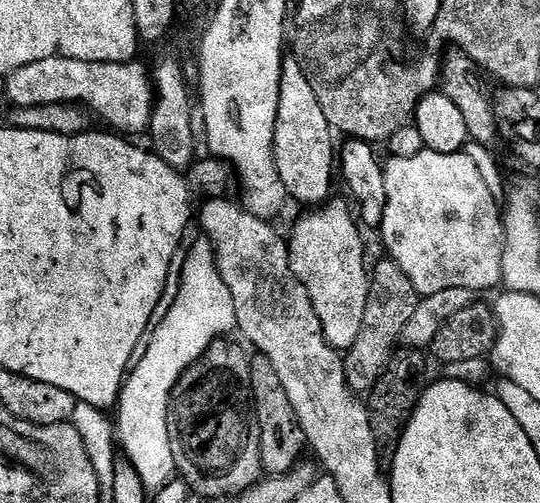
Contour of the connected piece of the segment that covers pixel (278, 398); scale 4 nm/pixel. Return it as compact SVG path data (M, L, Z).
M263 355L253 356L251 362L252 396L260 424L264 472L267 476L277 477L293 469L305 456L304 432L298 415L290 403L290 395L286 395L286 387L282 387L282 379L278 379L278 371L274 371L274 363L270 363L270 359L266 359Z

